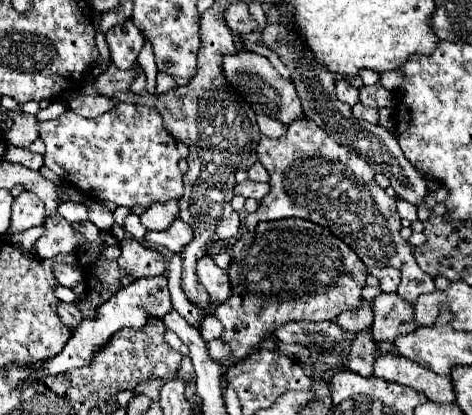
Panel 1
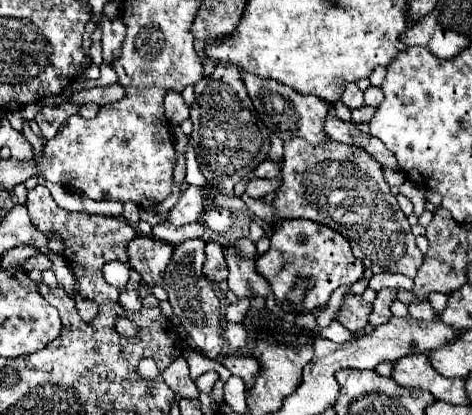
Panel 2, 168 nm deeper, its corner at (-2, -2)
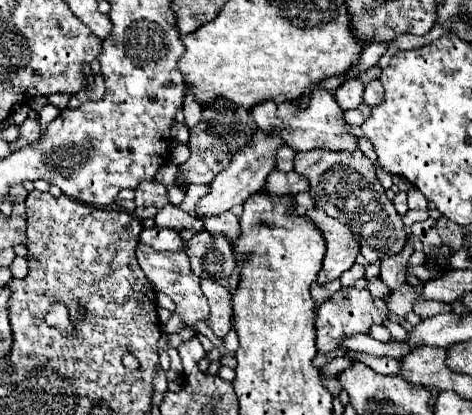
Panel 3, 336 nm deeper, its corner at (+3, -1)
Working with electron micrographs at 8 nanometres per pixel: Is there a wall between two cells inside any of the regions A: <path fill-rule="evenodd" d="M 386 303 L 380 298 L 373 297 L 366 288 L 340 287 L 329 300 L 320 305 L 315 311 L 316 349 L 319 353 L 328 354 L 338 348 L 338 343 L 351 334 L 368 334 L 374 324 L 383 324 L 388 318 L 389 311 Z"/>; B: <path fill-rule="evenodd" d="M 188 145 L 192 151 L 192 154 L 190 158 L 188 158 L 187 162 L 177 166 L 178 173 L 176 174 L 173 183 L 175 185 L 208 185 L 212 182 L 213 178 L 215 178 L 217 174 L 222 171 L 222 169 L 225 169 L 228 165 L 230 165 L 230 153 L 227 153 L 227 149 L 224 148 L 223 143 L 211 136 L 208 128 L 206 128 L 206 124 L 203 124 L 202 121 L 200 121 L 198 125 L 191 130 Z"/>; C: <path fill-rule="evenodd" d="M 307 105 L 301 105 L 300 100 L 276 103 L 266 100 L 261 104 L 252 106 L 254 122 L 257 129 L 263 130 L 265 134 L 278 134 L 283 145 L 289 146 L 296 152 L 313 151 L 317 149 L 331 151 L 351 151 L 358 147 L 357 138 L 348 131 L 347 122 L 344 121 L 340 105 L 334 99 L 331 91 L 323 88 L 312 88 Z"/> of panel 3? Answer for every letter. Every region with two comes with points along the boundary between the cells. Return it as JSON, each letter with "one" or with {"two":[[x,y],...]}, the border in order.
{"A":"one","B":"one","C":"one"}

